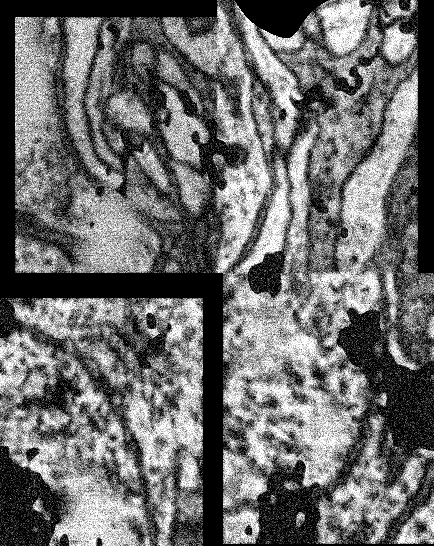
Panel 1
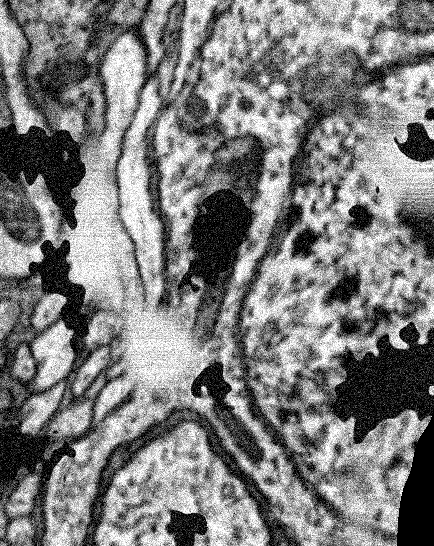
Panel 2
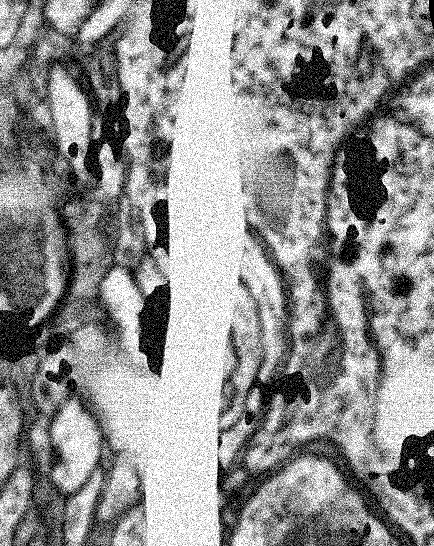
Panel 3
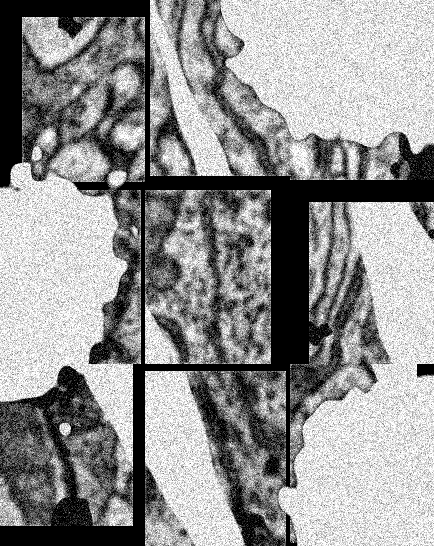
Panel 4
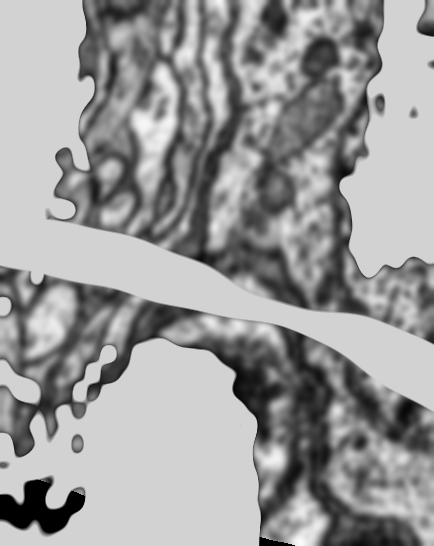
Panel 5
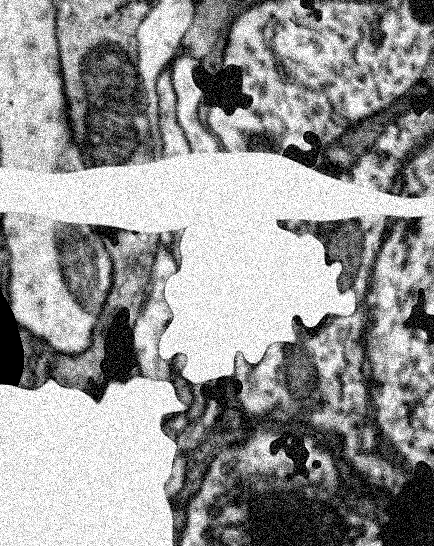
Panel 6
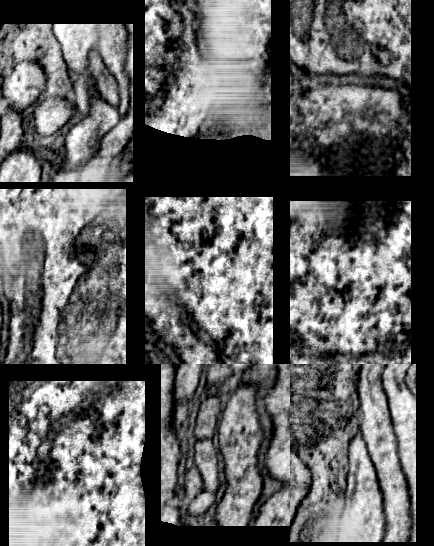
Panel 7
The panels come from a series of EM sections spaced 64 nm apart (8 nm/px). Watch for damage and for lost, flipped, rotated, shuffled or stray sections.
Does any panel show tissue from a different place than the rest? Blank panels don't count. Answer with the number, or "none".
none

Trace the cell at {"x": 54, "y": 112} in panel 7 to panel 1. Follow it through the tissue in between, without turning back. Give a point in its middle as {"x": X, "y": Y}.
{"x": 131, "y": 112}

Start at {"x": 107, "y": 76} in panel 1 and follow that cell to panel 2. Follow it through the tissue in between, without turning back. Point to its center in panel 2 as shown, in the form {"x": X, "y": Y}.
{"x": 123, "y": 249}

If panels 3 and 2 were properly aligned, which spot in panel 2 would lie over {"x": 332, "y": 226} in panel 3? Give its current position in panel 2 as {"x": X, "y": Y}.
{"x": 299, "y": 212}

